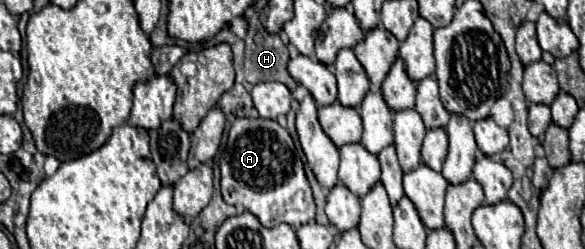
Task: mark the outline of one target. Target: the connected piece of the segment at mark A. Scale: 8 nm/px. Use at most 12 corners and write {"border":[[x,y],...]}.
{"border":[[235,119],[225,203],[263,227],[305,225],[315,201],[287,129]]}

